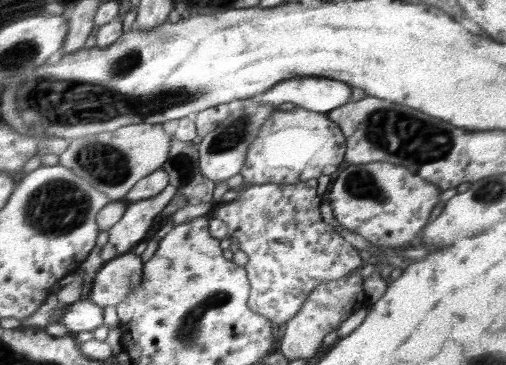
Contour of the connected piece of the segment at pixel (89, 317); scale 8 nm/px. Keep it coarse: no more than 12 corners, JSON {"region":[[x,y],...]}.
{"region":[[91,299],[65,308],[51,337],[92,332],[103,324],[103,308]]}

